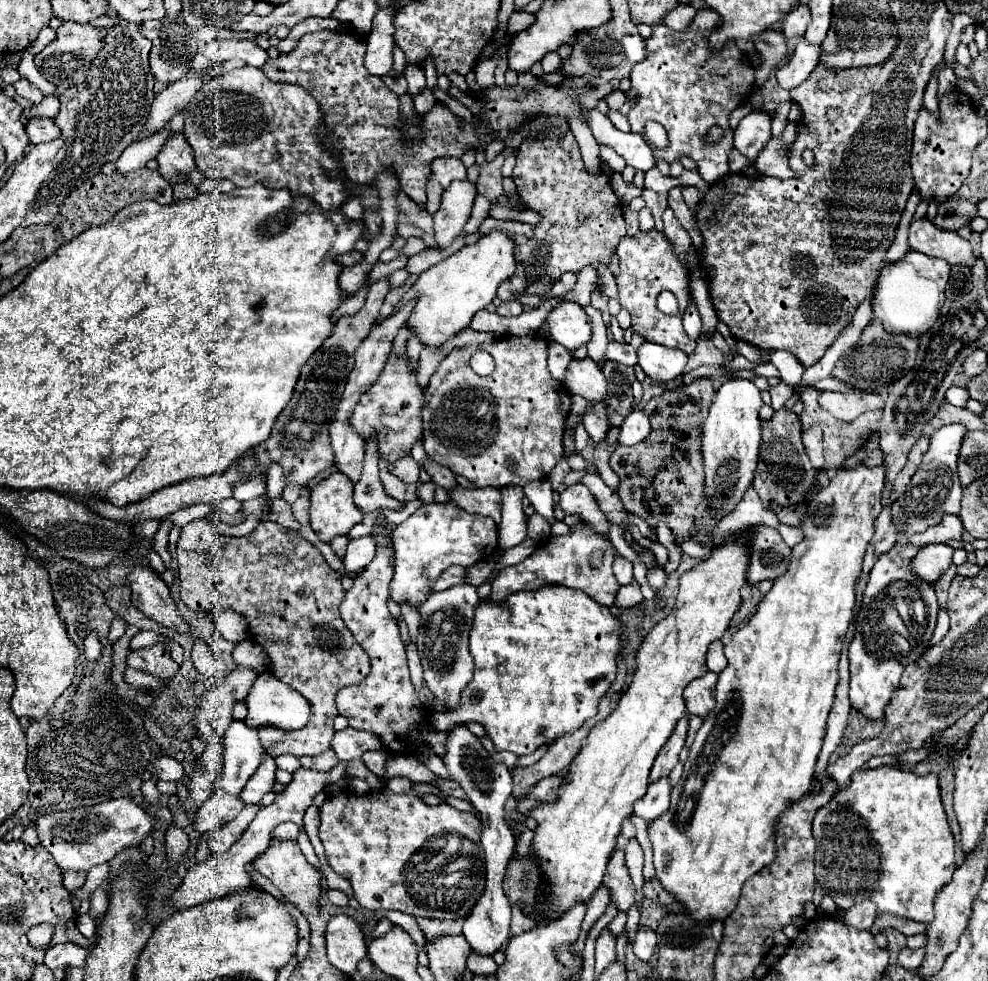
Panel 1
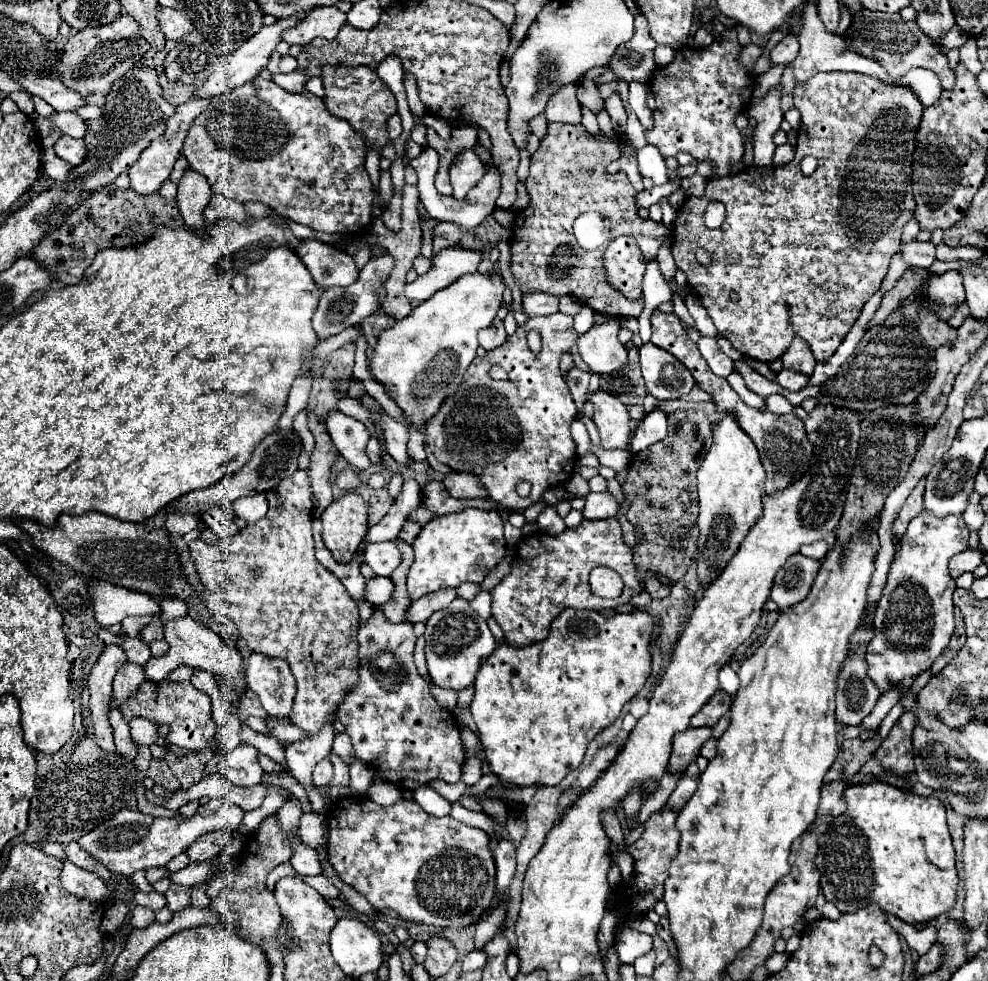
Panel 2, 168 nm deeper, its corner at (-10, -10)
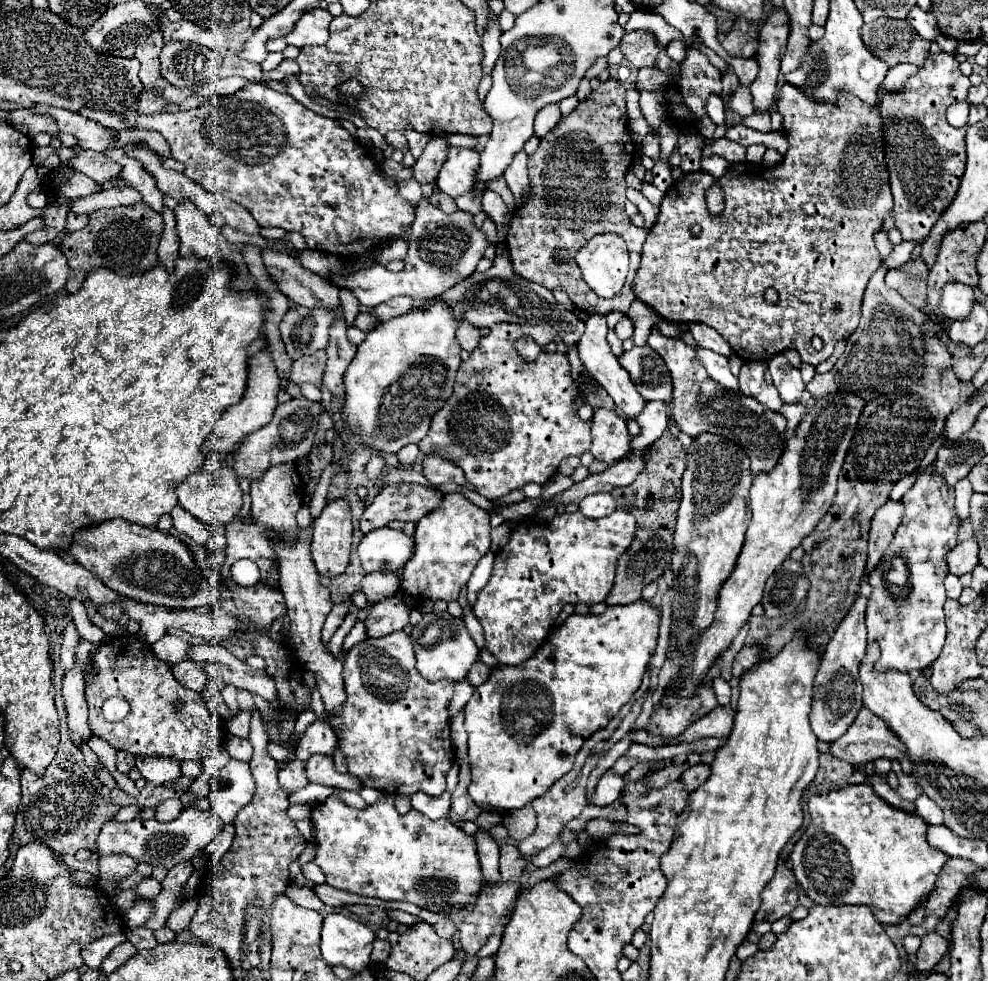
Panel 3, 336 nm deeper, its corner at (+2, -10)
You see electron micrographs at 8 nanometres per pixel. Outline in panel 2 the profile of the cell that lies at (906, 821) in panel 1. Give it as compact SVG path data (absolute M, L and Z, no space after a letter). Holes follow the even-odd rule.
M887 782L853 784L845 790L847 810L829 824L829 830L819 838L817 868L821 872L821 890L829 902L841 912L855 912L867 904L877 904L881 910L901 918L907 924L925 924L955 906L957 898L957 866L951 834L945 822L945 806L939 798L923 798L911 790L895 788Z

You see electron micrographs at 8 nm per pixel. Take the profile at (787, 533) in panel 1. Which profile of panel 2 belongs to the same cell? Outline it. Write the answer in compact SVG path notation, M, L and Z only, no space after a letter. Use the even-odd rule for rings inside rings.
M821 540L821 542L813 542L813 544L809 544L809 546L801 546L801 550L799 552L803 552L805 556L811 556L811 558L815 558L815 560L821 560L825 554L827 554L827 542L825 540Z

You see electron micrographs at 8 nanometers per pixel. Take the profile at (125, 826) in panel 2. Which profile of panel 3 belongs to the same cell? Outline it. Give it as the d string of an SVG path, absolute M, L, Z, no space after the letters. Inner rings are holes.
M187 808L173 822L157 822L157 820L131 820L131 822L115 822L109 820L97 836L97 854L129 854L137 862L147 862L151 866L177 866L187 858L193 858L197 852L205 850L211 840L221 832L223 820L213 810Z

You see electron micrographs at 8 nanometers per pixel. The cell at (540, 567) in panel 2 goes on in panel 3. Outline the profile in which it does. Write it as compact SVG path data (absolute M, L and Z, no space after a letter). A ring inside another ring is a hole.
M615 510L611 516L591 520L577 512L559 512L549 524L535 524L533 520L521 520L511 532L511 540L495 554L495 566L487 586L479 592L473 614L481 622L485 632L487 650L503 666L523 664L545 642L555 618L565 604L599 604L613 588L615 568L619 556L631 546L635 538L635 518L625 510Z

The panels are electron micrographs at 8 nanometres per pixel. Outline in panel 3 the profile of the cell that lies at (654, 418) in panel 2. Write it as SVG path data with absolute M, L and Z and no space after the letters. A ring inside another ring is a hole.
M647 402L645 410L637 418L637 424L641 428L641 434L631 440L633 450L639 450L643 446L651 446L667 430L667 426L669 426L667 404L665 402Z

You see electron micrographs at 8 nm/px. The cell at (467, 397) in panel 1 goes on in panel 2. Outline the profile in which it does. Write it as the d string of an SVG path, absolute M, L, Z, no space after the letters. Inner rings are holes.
M557 312L551 316L531 318L525 326L519 326L517 332L503 346L485 352L485 356L477 356L475 362L471 362L471 366L467 368L459 392L451 394L451 398L447 398L447 402L443 402L443 406L439 408L439 414L427 420L425 442L429 444L431 454L437 456L437 460L441 460L443 464L451 466L455 472L477 476L493 500L501 502L503 506L511 506L513 510L525 510L533 502L539 502L545 490L567 482L571 478L569 472L575 464L575 444L571 440L569 426L577 418L577 406L567 388L567 382L559 372L559 360L569 350L569 346L575 344L575 338L577 332L573 330L573 318ZM529 330L537 330L541 334L539 354L533 354L527 346L525 336ZM491 366L505 368L507 372L511 372L509 378L493 380L489 376ZM519 480L529 480L533 486L527 498L521 498L515 492Z

